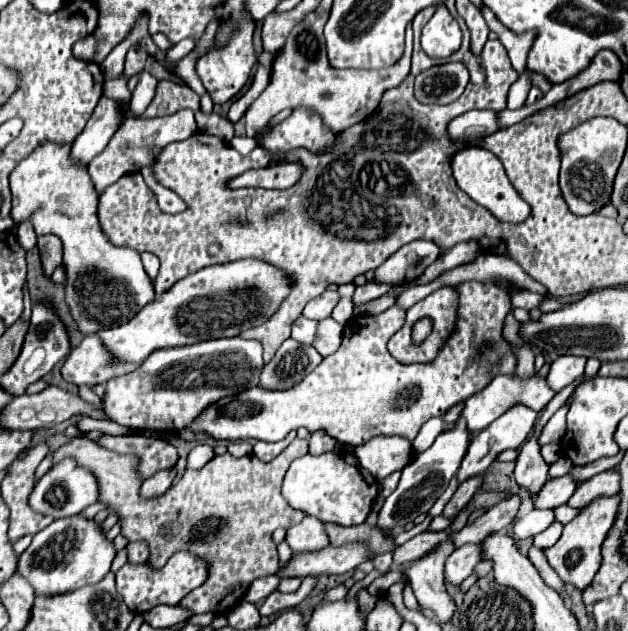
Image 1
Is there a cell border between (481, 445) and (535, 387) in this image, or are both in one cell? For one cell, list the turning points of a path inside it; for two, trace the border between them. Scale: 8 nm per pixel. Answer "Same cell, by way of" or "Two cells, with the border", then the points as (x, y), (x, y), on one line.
Two cells, with the border (474, 433), (483, 431), (495, 419), (503, 416), (505, 411), (511, 410), (514, 406), (518, 406), (518, 404), (523, 404), (538, 412)

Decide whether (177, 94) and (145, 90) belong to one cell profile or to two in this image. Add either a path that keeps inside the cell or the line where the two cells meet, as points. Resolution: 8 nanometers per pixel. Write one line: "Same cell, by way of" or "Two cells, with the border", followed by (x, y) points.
Two cells, with the border (140, 118), (142, 112), (148, 109), (148, 106), (154, 99), (156, 93), (156, 86), (158, 85), (158, 80)

